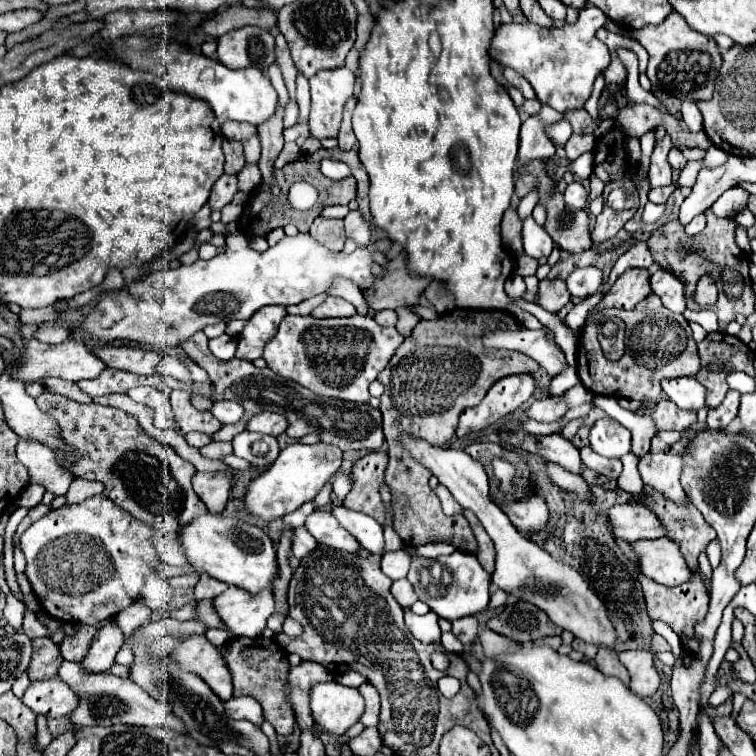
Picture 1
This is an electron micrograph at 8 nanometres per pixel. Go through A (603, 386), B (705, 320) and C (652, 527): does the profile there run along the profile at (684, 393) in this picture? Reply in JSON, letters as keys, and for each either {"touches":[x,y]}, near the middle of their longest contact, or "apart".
{"A":{"touches":[671,378]},"B":"apart","C":"apart"}

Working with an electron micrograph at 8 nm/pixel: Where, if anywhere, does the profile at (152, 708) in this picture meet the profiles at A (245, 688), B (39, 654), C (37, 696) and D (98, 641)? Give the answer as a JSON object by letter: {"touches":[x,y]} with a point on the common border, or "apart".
{"A":"apart","B":{"touches":[58,667]},"C":{"touches":[72,690]},"D":{"touches":[91,671]}}

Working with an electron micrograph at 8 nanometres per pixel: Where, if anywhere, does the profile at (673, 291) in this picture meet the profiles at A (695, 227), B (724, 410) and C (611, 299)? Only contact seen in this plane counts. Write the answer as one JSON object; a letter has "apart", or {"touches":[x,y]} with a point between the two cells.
{"A":"apart","B":"apart","C":{"touches":[650,283]}}

